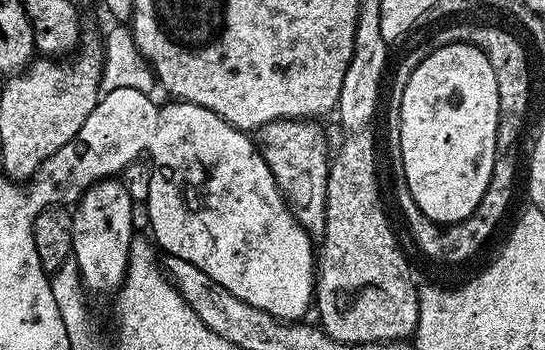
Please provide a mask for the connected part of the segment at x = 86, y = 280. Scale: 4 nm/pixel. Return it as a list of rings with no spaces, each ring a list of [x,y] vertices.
[[[122,180],[98,181],[74,206],[71,213],[71,257],[79,268],[79,280],[86,292],[114,294],[127,274],[129,251],[136,236],[135,213]]]

